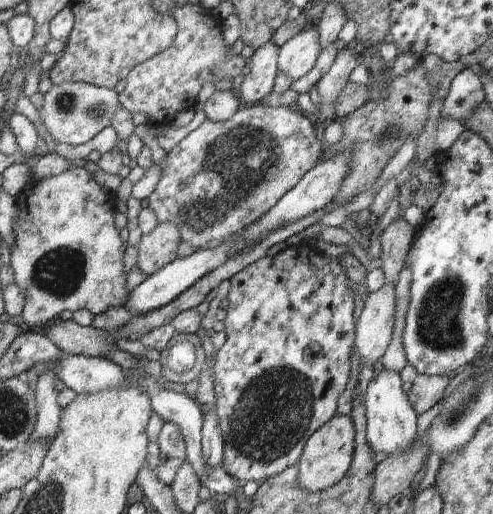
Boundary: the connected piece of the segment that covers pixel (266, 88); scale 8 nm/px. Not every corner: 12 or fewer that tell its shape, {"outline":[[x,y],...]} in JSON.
{"outline":[[270,40],[254,52],[238,94],[254,104],[272,91],[279,47]]}

